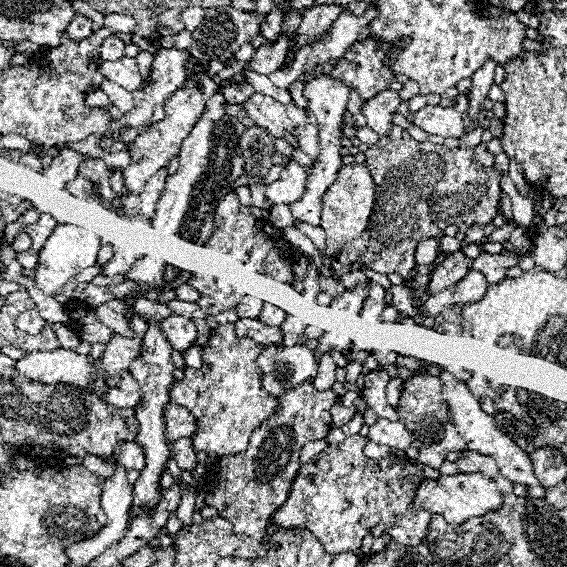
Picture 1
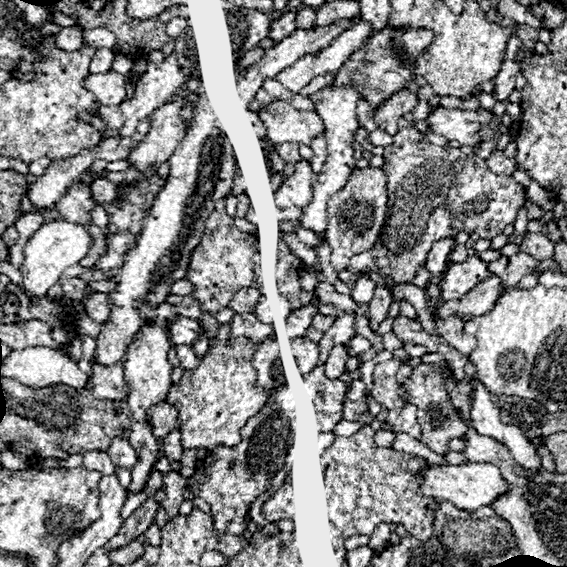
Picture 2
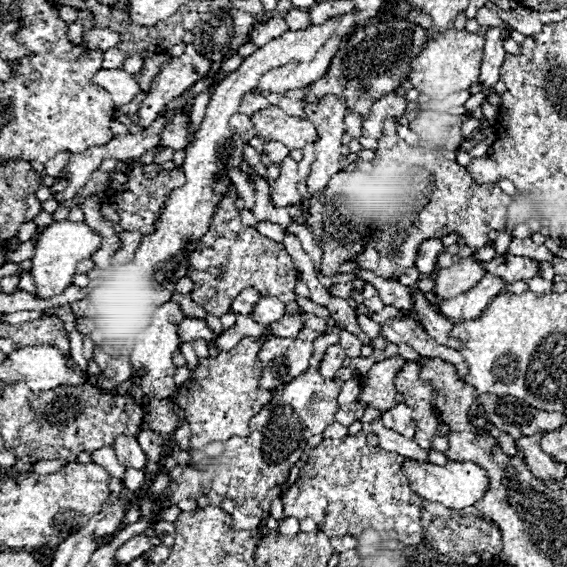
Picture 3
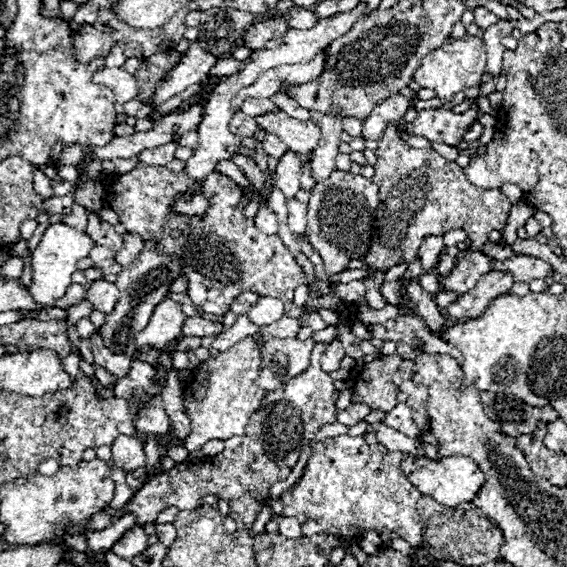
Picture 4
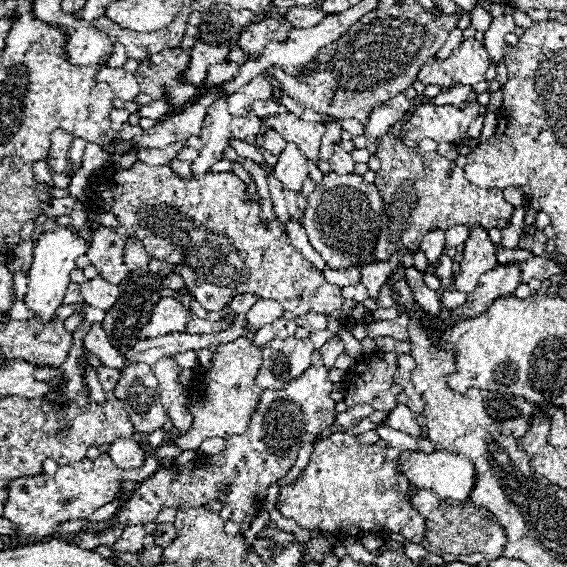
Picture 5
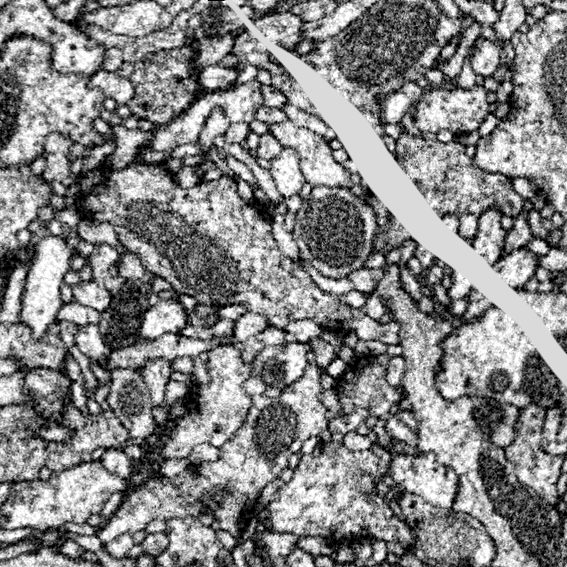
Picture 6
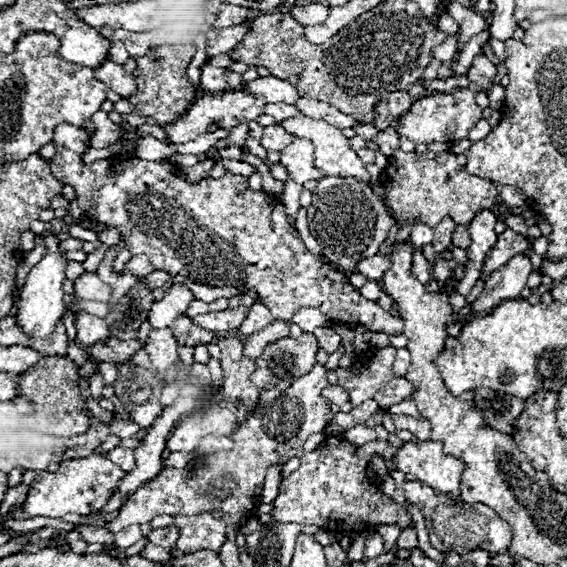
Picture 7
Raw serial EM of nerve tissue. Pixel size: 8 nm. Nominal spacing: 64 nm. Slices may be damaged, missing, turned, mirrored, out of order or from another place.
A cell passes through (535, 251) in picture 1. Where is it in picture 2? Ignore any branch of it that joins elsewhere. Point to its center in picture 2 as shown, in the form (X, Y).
(565, 256)

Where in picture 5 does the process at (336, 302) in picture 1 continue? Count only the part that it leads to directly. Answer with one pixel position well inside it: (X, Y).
(285, 420)

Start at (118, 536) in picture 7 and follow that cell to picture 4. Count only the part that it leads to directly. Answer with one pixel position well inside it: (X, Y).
(135, 541)

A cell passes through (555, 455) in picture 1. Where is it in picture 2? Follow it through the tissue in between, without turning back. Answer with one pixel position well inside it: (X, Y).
(564, 447)

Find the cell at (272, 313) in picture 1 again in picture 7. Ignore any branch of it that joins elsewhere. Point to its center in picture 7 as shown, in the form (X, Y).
(259, 316)

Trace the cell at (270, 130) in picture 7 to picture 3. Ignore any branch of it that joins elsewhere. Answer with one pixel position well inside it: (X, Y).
(277, 153)

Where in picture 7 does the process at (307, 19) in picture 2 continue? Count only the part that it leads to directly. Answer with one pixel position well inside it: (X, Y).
(314, 14)

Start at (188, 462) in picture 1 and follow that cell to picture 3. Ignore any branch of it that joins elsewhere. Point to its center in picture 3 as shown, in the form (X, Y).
(182, 435)

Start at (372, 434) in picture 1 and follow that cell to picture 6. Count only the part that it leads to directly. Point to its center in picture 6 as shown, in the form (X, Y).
(398, 429)

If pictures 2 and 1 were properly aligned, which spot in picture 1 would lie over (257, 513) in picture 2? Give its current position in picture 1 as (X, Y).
(272, 520)

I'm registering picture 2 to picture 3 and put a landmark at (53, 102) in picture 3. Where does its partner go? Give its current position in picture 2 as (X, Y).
(43, 104)

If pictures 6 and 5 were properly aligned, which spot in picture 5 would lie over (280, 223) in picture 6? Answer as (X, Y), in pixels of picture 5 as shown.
(291, 213)

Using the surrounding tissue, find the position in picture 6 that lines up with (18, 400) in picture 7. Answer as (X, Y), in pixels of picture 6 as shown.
(12, 406)

